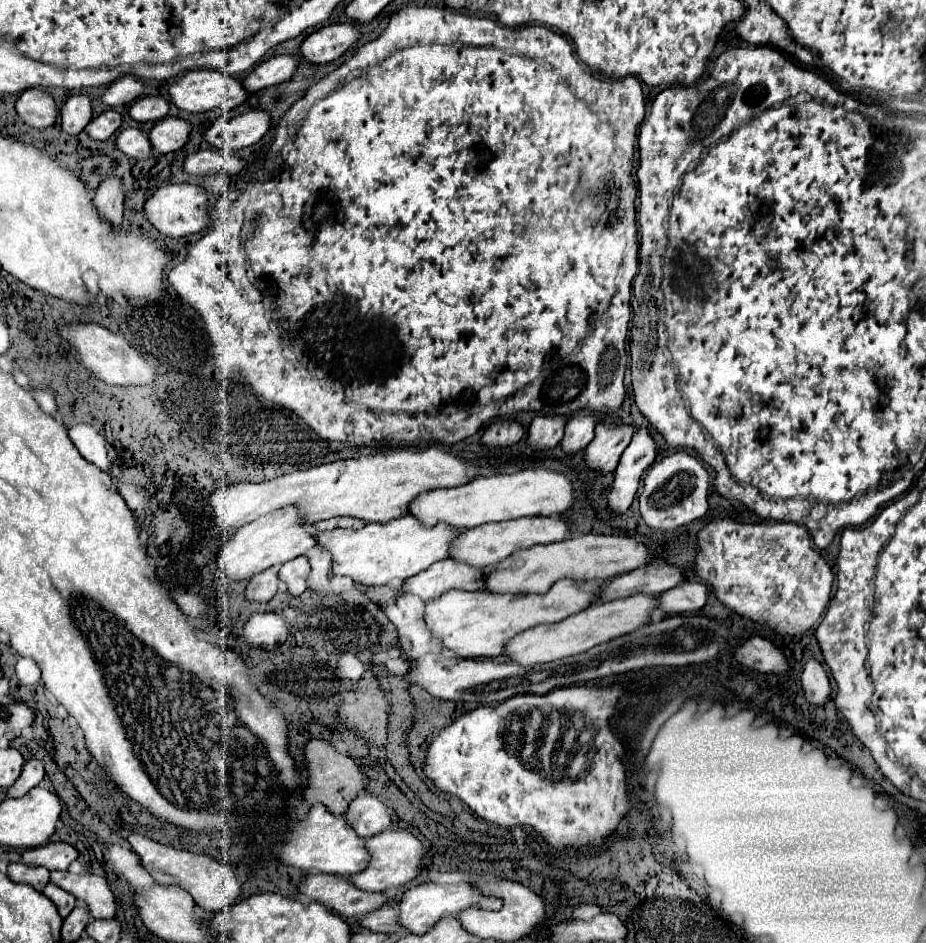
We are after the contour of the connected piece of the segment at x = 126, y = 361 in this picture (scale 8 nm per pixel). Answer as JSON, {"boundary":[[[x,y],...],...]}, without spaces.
{"boundary":[[[88,323],[88,325],[70,325],[62,331],[62,337],[66,337],[80,353],[80,361],[86,369],[94,371],[98,379],[110,385],[152,385],[156,381],[156,369],[134,349],[126,343],[126,339],[118,333],[112,333],[110,329],[104,329],[100,325]]]}

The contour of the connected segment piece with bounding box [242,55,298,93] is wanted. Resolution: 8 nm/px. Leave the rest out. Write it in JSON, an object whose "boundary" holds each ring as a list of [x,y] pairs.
{"boundary":[[[276,55],[270,57],[268,61],[260,63],[242,83],[248,87],[250,93],[256,93],[260,89],[284,83],[294,77],[298,67],[298,57],[296,55]]]}

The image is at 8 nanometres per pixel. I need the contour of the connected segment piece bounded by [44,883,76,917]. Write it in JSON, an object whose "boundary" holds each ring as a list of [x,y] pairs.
{"boundary":[[[52,883],[46,885],[44,895],[58,907],[60,917],[70,915],[70,911],[76,907],[76,899],[74,899],[74,895],[70,895],[68,891],[62,891],[60,887],[56,887],[56,885],[52,885]]]}

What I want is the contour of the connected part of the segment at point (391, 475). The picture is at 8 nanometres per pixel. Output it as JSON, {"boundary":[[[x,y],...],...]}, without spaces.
{"boundary":[[[428,447],[424,451],[404,449],[334,461],[306,471],[294,471],[282,477],[274,477],[262,483],[230,485],[210,495],[210,501],[216,525],[224,535],[230,535],[234,529],[258,519],[260,515],[288,505],[296,505],[310,523],[340,515],[386,523],[408,515],[412,501],[422,493],[470,483],[474,477],[468,477],[468,469],[468,463],[438,447]]]}

